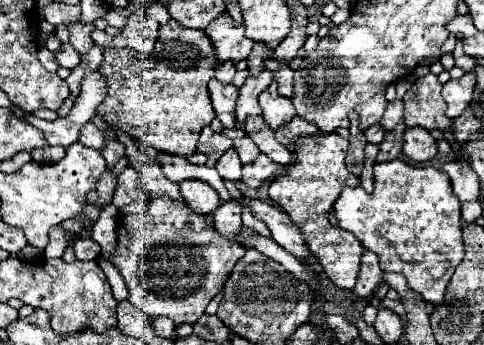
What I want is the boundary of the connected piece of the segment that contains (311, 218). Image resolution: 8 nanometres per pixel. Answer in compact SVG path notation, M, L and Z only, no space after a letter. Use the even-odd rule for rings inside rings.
M336 132L302 136L296 142L295 151L297 164L294 164L291 171L272 180L268 196L302 230L306 246L318 258L318 262L322 264L328 278L336 286L352 290L358 280L360 258L366 248L362 248L362 244L358 244L358 238L354 238L352 232L342 232L342 228L334 228L328 222L328 214L330 214L336 198L340 196L342 188L360 186L360 178L354 176L352 172L348 172L346 162L344 162L346 152L348 152L348 140Z

